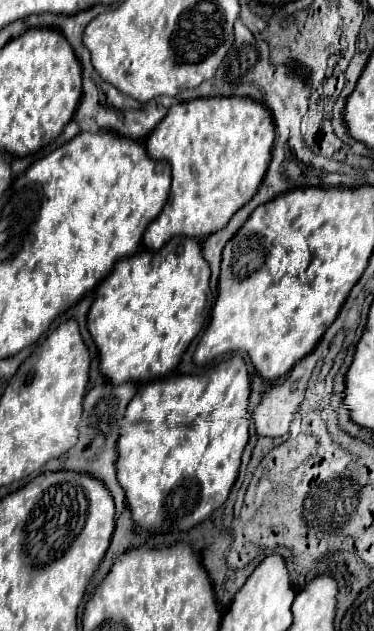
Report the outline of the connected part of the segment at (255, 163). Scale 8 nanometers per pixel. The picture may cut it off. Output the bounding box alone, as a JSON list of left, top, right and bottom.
[143,97,275,251]

